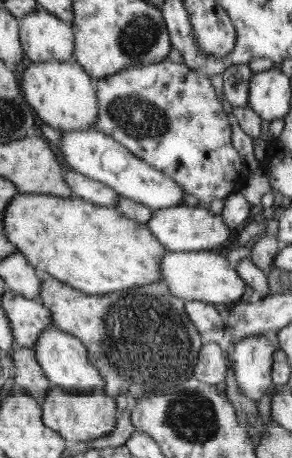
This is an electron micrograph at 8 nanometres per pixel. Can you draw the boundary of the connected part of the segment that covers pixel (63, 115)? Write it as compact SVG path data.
M77 60L28 61L22 75L22 92L42 122L64 132L87 130L96 127L99 101L96 79Z

